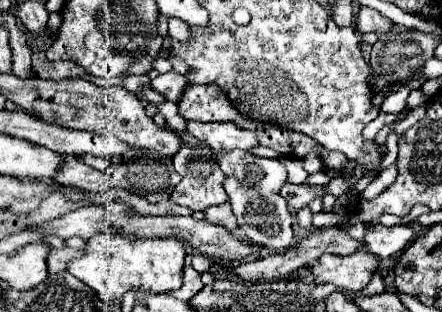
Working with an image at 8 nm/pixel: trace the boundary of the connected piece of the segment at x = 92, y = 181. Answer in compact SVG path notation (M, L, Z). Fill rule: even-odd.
M64 156L64 166L60 168L56 182L62 186L76 186L92 194L102 194L114 188L114 178L110 172L98 172L76 160L76 156Z

